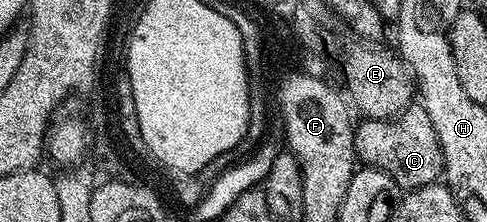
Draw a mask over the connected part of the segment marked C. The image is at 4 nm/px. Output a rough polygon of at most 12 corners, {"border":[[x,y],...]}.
{"border":[[422,104],[363,118],[355,156],[403,192],[444,177]]}

